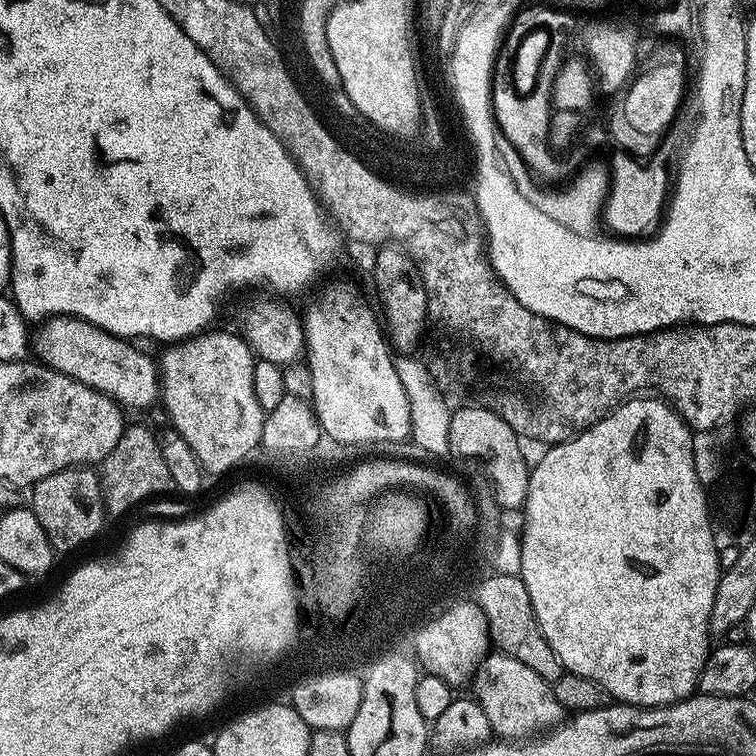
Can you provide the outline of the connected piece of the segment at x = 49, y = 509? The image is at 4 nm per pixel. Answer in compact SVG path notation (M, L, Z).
M95 467L63 468L31 485L30 492L32 512L38 522L42 522L42 530L46 530L46 538L50 538L57 553L72 552L90 543L103 530L106 521L104 486L101 473Z

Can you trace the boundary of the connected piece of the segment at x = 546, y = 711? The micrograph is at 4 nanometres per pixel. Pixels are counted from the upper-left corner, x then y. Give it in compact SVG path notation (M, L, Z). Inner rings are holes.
M499 650L489 651L480 660L471 684L471 695L482 706L486 718L490 718L490 726L497 737L526 738L557 725L565 717L564 708L552 693L552 684L538 678L538 674L534 674L530 666L518 662L518 658L510 658Z

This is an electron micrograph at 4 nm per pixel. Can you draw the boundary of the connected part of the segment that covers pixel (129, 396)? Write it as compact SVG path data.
M53 316L39 328L40 333L34 336L34 350L40 354L39 359L56 372L106 393L127 411L144 410L159 401L162 394L159 365L135 343L72 316Z

